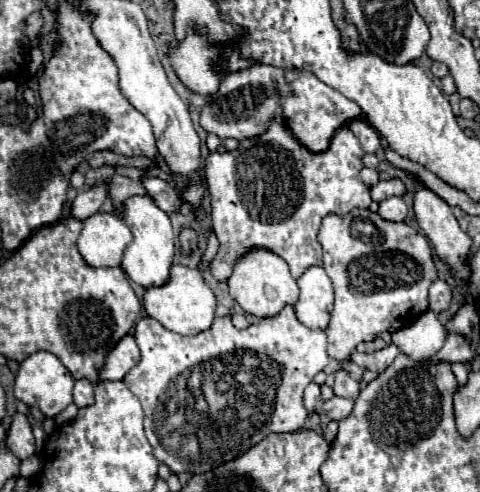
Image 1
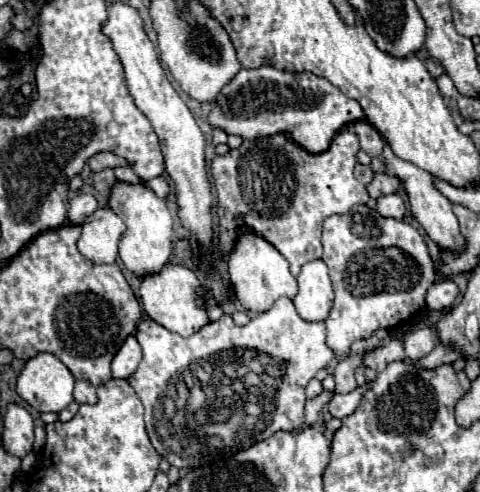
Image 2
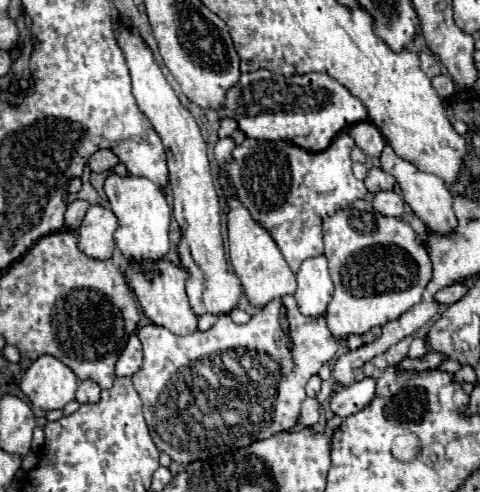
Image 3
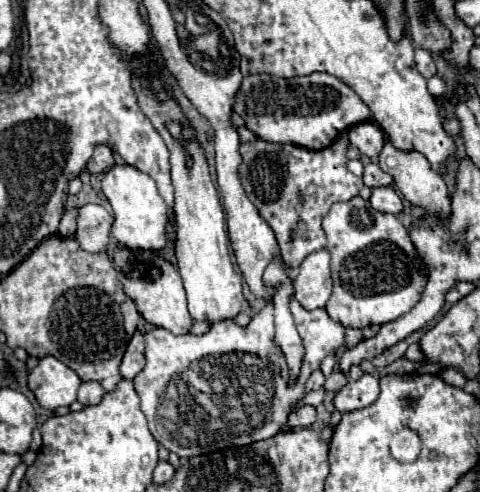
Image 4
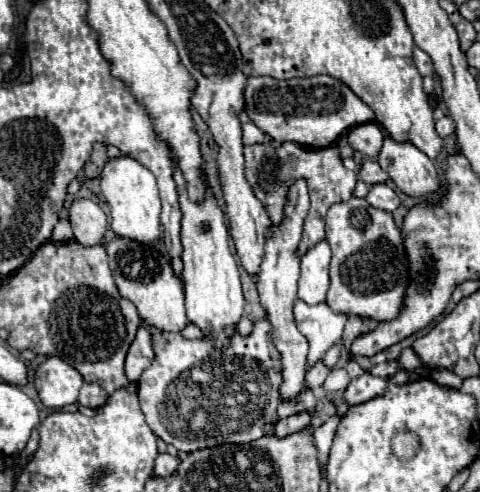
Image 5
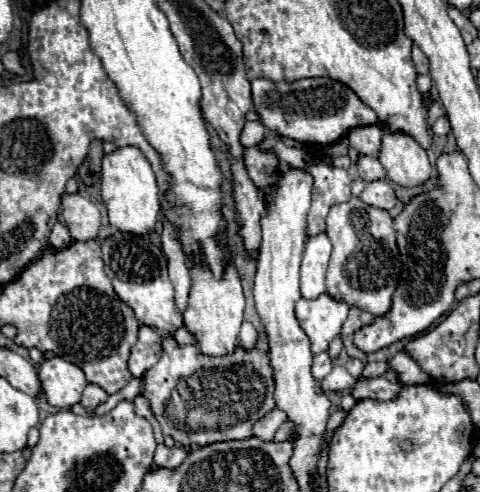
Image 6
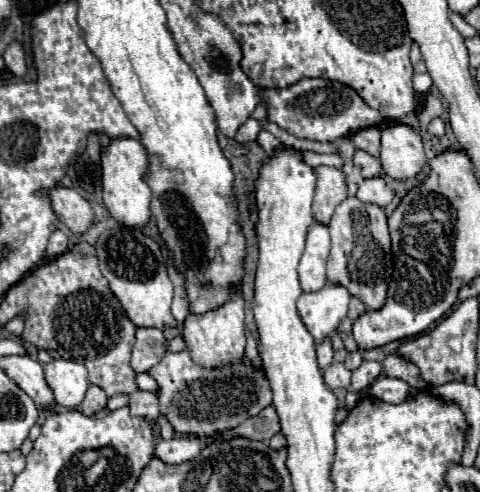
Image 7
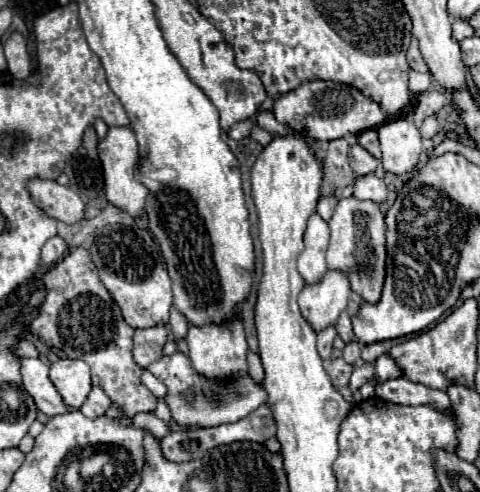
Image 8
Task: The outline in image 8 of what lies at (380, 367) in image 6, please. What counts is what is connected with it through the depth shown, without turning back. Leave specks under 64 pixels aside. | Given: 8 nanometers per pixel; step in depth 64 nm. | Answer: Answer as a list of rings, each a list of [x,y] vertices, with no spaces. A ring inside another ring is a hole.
[[[366,364],[366,366],[362,366],[362,368],[354,368],[354,372],[352,372],[352,378],[350,378],[350,390],[352,392],[356,392],[362,384],[366,384],[366,382],[370,382],[374,378],[374,372],[372,372],[372,364]]]

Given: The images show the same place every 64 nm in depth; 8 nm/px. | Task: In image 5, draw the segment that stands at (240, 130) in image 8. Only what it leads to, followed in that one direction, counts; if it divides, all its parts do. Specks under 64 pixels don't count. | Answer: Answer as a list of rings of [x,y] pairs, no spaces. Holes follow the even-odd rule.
[[[252,122],[244,124],[242,130],[244,130],[244,138],[242,138],[244,144],[262,144],[264,138],[266,138],[266,134],[256,124],[252,124]]]

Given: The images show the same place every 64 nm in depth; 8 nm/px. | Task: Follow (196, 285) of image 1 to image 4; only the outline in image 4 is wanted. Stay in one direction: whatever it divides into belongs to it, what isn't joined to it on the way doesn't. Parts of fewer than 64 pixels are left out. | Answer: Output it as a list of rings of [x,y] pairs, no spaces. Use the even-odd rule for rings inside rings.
[[[126,246],[114,248],[112,262],[118,272],[118,280],[122,282],[124,294],[134,300],[138,312],[144,316],[148,324],[166,328],[172,334],[188,334],[192,326],[192,318],[188,316],[186,294],[180,280],[180,272],[176,272],[176,266],[172,266],[154,250],[140,250],[140,248],[126,248]]]

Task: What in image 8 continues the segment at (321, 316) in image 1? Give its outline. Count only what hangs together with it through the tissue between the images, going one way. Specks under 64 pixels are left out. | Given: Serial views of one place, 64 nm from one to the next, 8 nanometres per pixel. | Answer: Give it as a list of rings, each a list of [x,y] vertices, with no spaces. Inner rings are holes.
[[[314,212],[308,218],[308,226],[304,232],[304,250],[298,258],[298,270],[306,284],[312,284],[312,280],[320,280],[326,272],[326,248],[330,240],[330,228],[328,222]]]

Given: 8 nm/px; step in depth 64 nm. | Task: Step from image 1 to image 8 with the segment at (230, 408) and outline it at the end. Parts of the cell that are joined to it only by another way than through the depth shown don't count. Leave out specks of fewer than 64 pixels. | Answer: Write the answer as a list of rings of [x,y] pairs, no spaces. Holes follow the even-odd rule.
[[[326,270],[318,284],[306,284],[300,292],[300,310],[318,332],[328,324],[334,324],[346,310],[348,294],[348,276],[342,270]],[[176,352],[172,356],[162,356],[160,360],[152,362],[148,370],[166,384],[168,394],[166,402],[172,410],[174,420],[186,428],[186,426],[218,426],[218,424],[228,424],[236,422],[250,412],[254,412],[258,406],[266,402],[266,392],[262,386],[258,386],[250,376],[244,376],[244,380],[226,380],[226,382],[214,382],[214,380],[204,380],[204,376],[196,374],[190,358],[184,356],[182,352]]]

